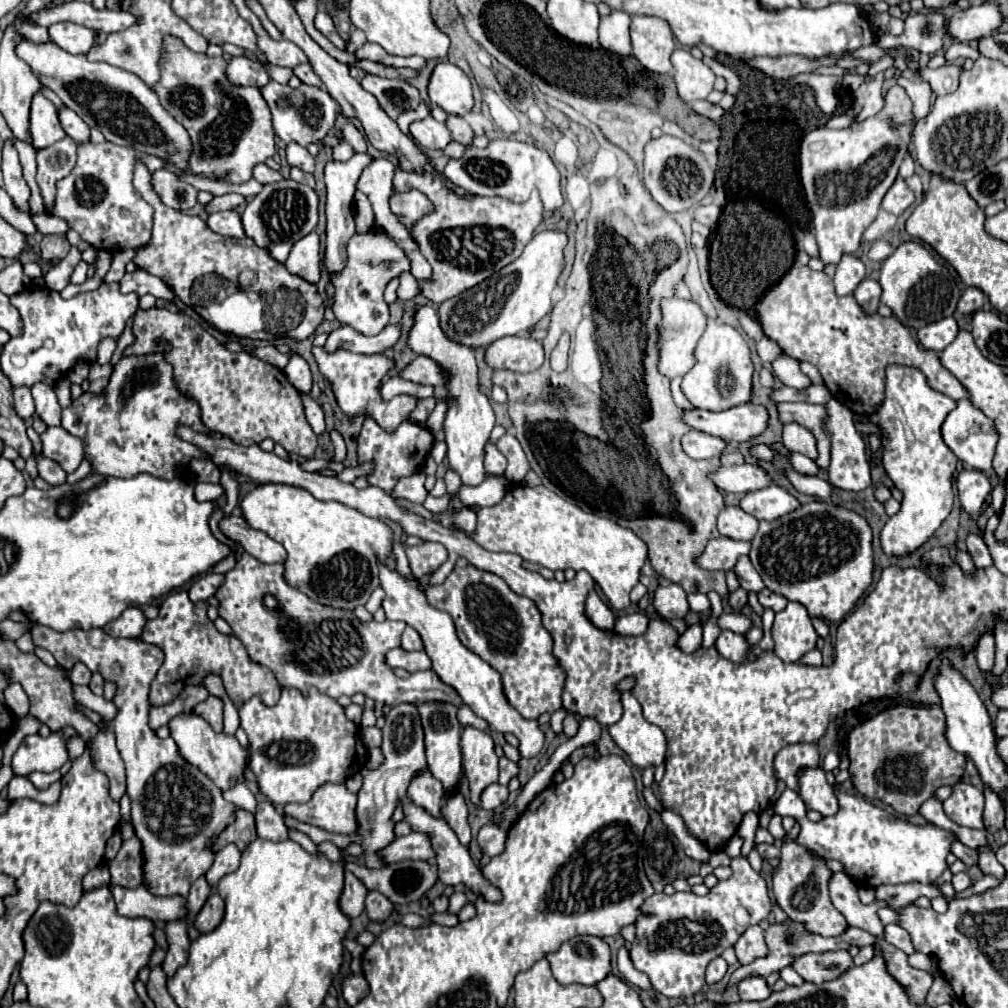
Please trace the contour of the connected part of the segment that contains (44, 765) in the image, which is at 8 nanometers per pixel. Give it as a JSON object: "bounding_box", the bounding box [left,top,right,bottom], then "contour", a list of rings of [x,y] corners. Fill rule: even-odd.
{"bounding_box":[13,732,69,776],"contour":[[[53,732],[49,738],[41,738],[39,734],[25,736],[17,752],[13,754],[13,772],[17,776],[27,776],[35,770],[53,772],[59,770],[69,760],[65,752],[65,742],[59,732]]]}

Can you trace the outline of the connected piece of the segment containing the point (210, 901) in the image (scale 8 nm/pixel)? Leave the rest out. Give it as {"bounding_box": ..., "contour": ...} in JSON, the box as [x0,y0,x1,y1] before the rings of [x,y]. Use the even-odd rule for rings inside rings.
{"bounding_box":[195,892,225,932],"contour":[[[211,892],[211,896],[205,902],[205,906],[201,908],[201,912],[195,918],[195,928],[199,932],[211,932],[213,928],[217,928],[217,924],[223,918],[223,914],[225,914],[223,898],[217,892]]]}

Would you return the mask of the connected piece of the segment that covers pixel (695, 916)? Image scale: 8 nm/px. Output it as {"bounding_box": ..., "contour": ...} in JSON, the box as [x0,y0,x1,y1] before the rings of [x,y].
{"bounding_box":[629,858,771,998],"contour":[[[734,858],[731,860],[731,878],[719,880],[707,896],[697,896],[693,892],[675,892],[671,896],[667,894],[653,894],[641,904],[641,912],[637,916],[637,936],[631,944],[629,958],[633,966],[647,974],[653,988],[661,992],[667,998],[689,998],[695,996],[703,984],[705,984],[705,968],[707,964],[717,958],[725,948],[733,946],[737,938],[753,924],[759,924],[763,918],[767,918],[771,902],[767,896],[767,884],[761,878],[759,872],[755,872],[747,858]]]}

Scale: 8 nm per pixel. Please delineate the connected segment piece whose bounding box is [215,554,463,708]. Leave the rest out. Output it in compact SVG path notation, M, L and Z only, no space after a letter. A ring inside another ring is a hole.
M243 554L241 560L235 564L235 568L225 574L225 582L215 596L219 600L219 616L231 626L233 636L237 636L243 642L253 662L269 668L275 674L281 688L295 688L303 694L307 694L309 688L317 688L321 694L327 694L331 698L339 698L341 694L353 696L361 692L367 698L387 706L397 706L401 702L413 702L413 704L449 702L457 708L463 706L457 692L451 690L447 684L443 684L433 670L415 672L409 678L401 680L393 674L391 668L385 666L385 644L387 640L401 640L401 634L405 630L403 622L385 620L379 624L371 620L367 624L361 624L351 610L317 604L309 600L305 594L285 584L283 564L263 564L249 554Z

